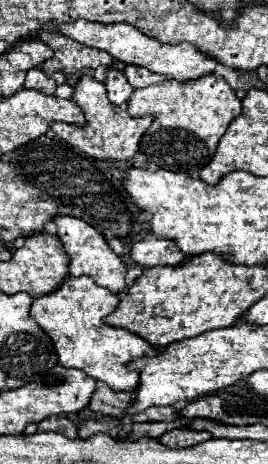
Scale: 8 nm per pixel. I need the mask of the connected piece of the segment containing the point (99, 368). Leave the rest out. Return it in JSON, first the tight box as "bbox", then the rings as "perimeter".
{"bbox":[31,277,159,393],"perimeter":[[[67,277],[59,291],[39,297],[31,305],[31,317],[51,335],[59,363],[85,371],[89,377],[107,383],[113,391],[133,393],[139,387],[139,371],[131,371],[127,363],[143,357],[157,355],[159,351],[143,337],[127,331],[109,327],[103,319],[111,315],[119,305],[119,297],[99,287],[91,277]]]}

